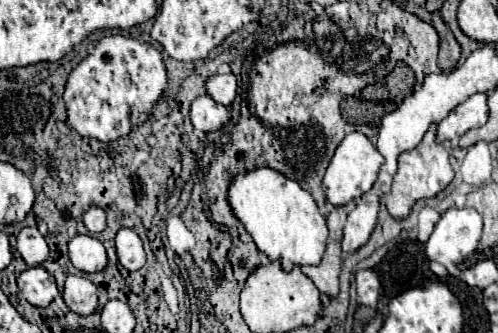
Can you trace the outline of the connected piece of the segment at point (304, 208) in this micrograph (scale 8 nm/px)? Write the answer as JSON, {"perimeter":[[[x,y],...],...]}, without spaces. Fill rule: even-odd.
{"perimeter":[[[270,166],[250,168],[232,178],[226,200],[232,206],[234,216],[254,238],[258,250],[270,260],[280,258],[286,270],[292,266],[318,264],[322,260],[328,238],[326,218],[320,214],[312,194],[306,192],[296,180],[282,176],[282,172]]]}

